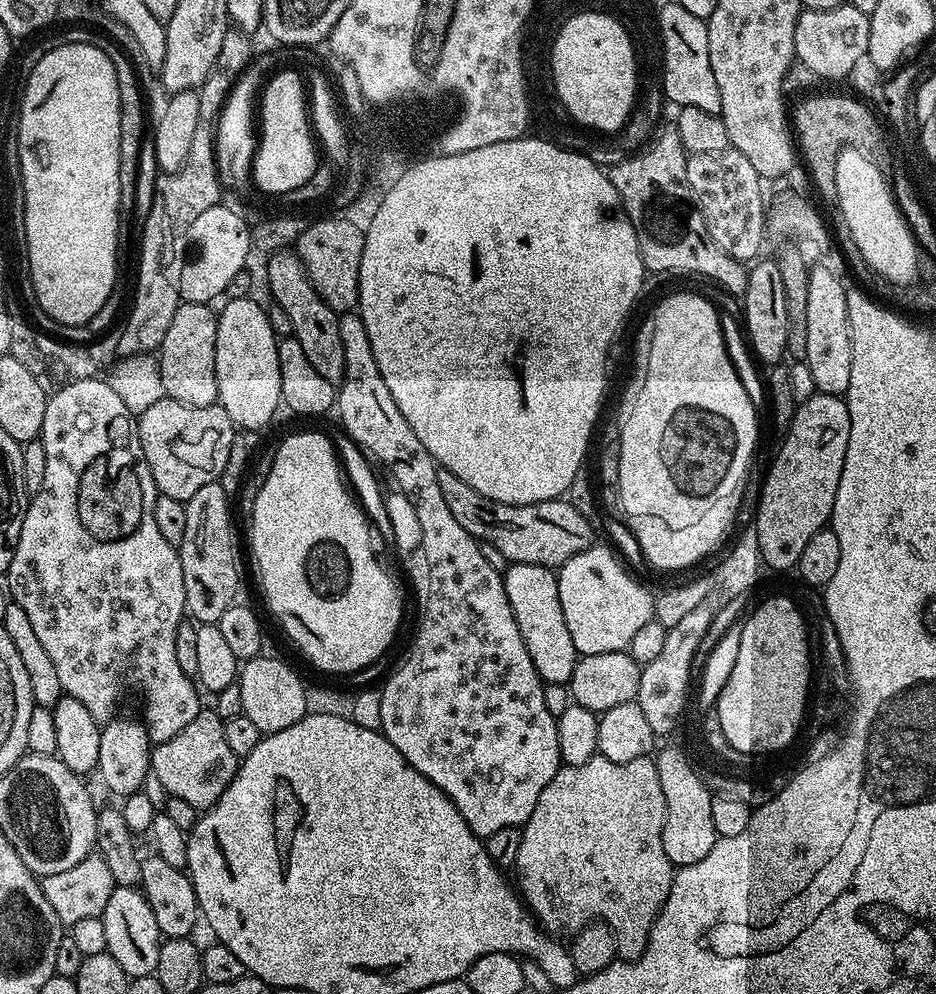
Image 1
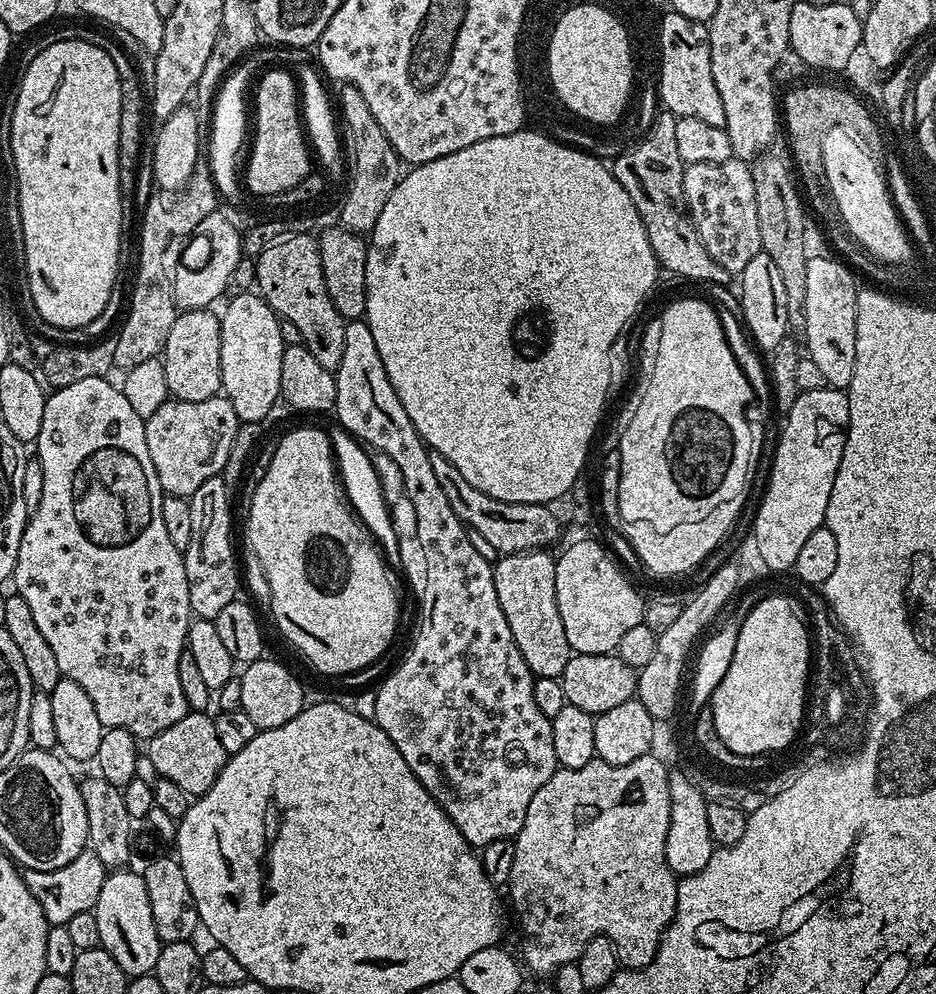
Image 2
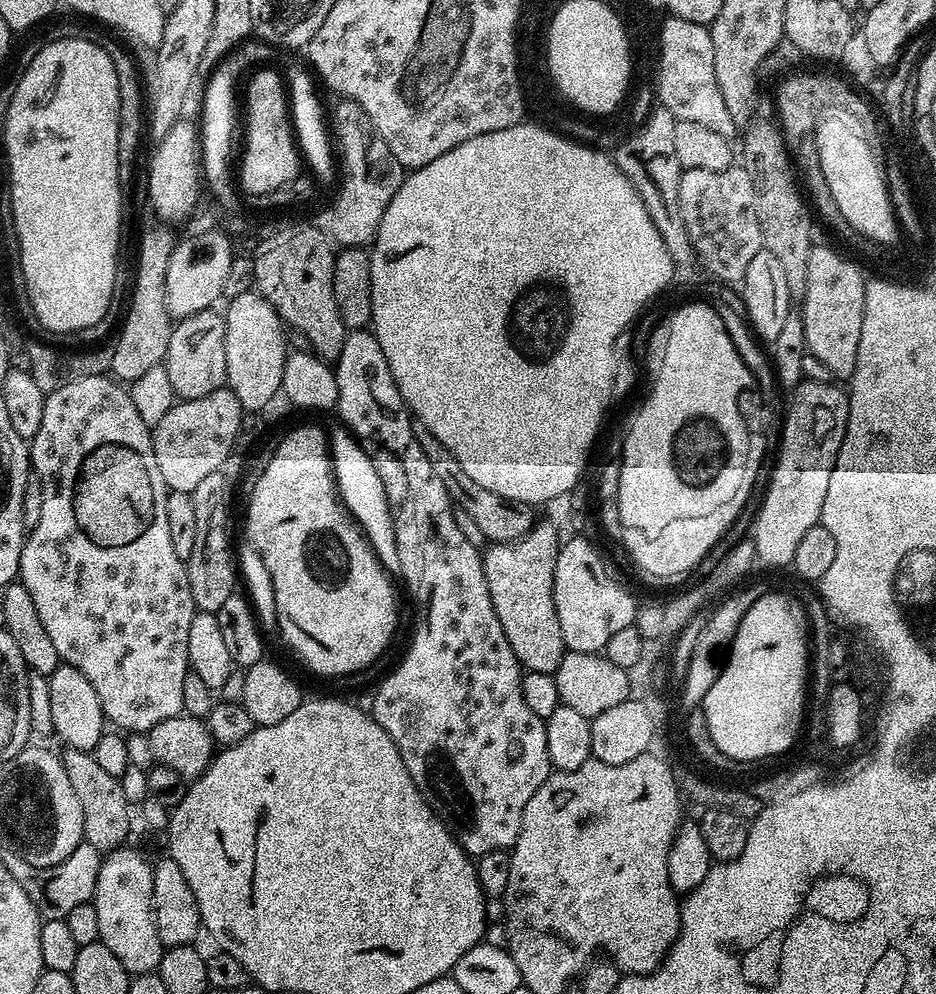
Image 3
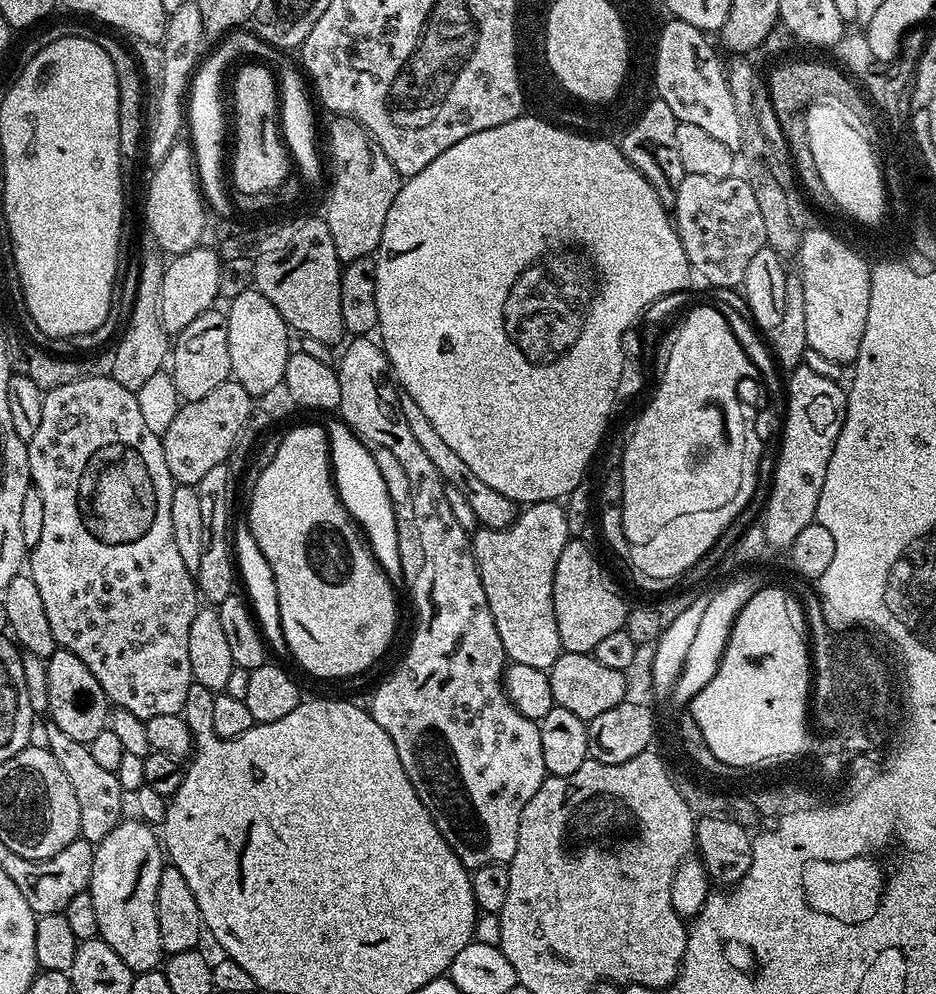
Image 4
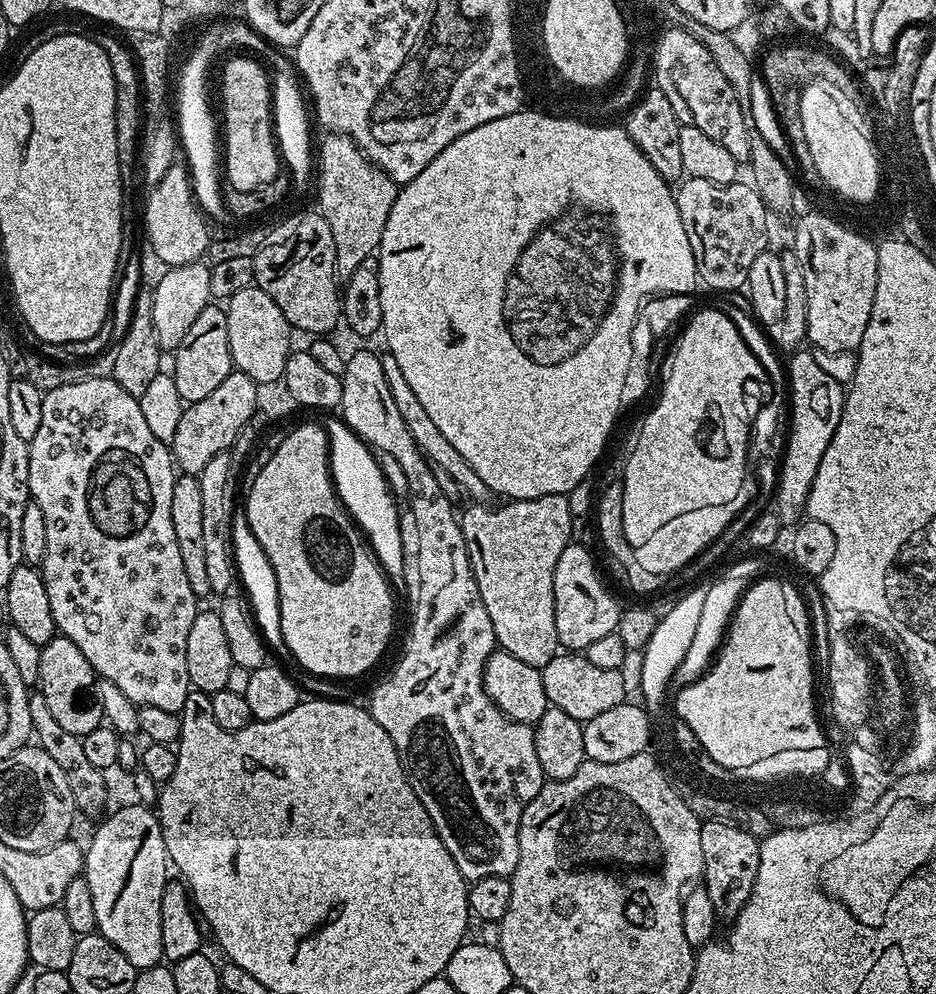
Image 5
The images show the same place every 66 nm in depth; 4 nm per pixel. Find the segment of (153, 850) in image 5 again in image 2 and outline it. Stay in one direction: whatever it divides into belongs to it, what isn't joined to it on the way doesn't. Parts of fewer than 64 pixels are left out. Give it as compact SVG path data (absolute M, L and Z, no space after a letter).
M109 871L94 911L98 918L100 947L107 950L110 958L131 978L147 976L155 969L162 945L154 926L154 914L150 914L150 894L146 894L143 875L139 871L128 871Z

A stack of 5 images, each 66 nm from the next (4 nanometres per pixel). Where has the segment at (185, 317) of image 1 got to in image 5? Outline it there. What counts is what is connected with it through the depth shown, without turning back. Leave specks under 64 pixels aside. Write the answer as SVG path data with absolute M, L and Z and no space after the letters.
M220 306L204 308L202 314L194 318L194 326L190 326L186 338L182 338L182 342L175 348L174 356L176 356L176 369L171 375L185 405L198 402L206 398L206 394L211 394L234 371L230 354L230 334L226 334L225 309Z

